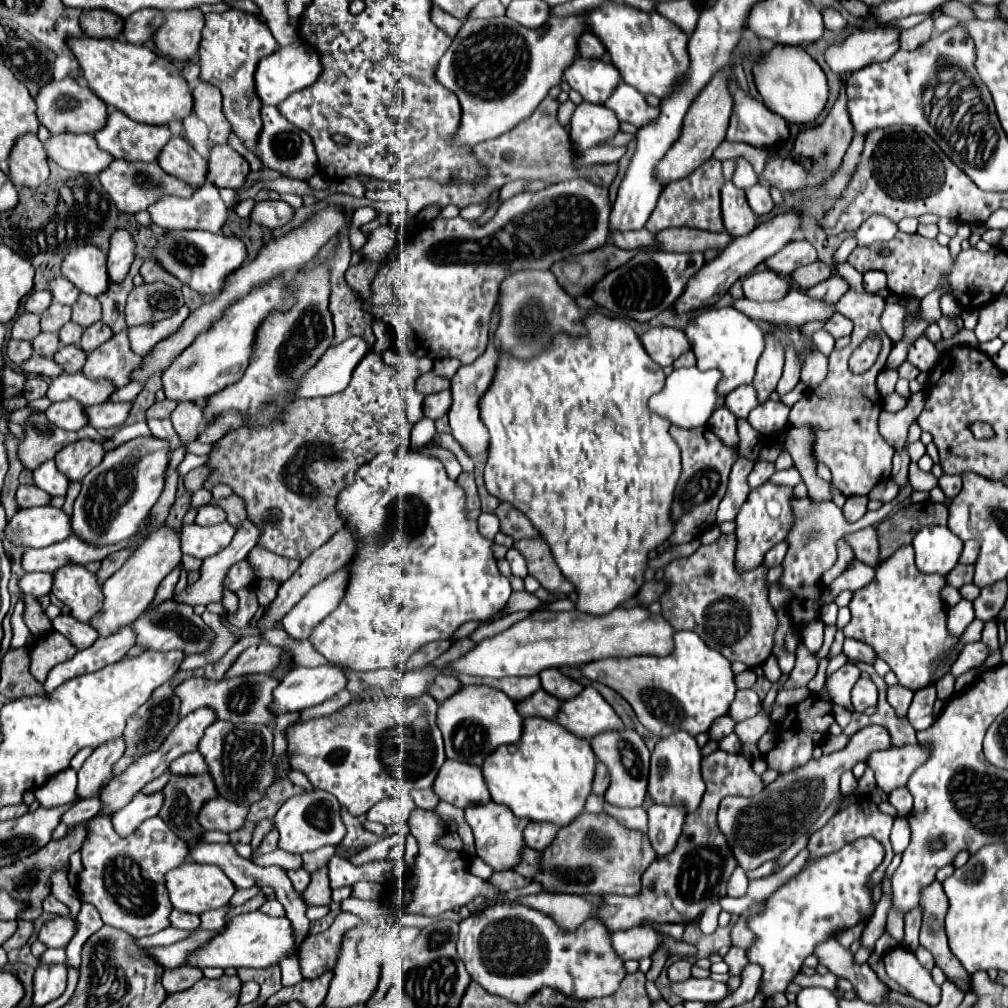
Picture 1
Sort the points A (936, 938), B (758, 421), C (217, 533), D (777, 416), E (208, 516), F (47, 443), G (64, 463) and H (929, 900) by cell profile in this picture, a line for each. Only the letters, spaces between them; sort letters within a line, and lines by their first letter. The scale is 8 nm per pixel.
A H
B D
C
E
F
G

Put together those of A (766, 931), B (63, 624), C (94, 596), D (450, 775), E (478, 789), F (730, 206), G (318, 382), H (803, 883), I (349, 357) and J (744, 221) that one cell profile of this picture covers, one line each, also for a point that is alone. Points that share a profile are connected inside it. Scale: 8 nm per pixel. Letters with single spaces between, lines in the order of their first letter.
A H
B
C
D E
F J
G I

